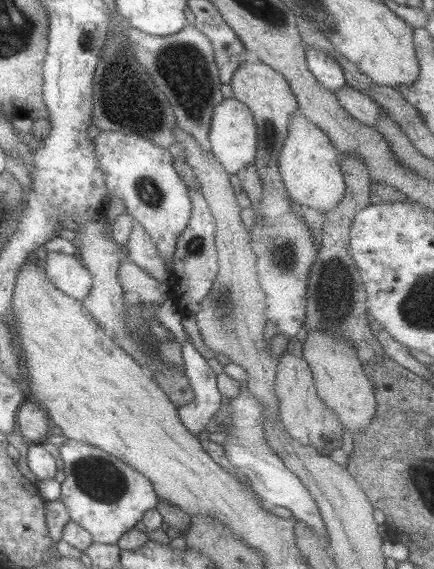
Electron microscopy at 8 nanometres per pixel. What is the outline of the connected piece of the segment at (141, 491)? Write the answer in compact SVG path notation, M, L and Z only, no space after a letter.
M70 438L62 442L59 452L66 475L59 498L68 508L71 520L87 529L94 542L117 544L122 534L143 520L144 513L157 506L159 497L153 483L115 455L85 441Z

